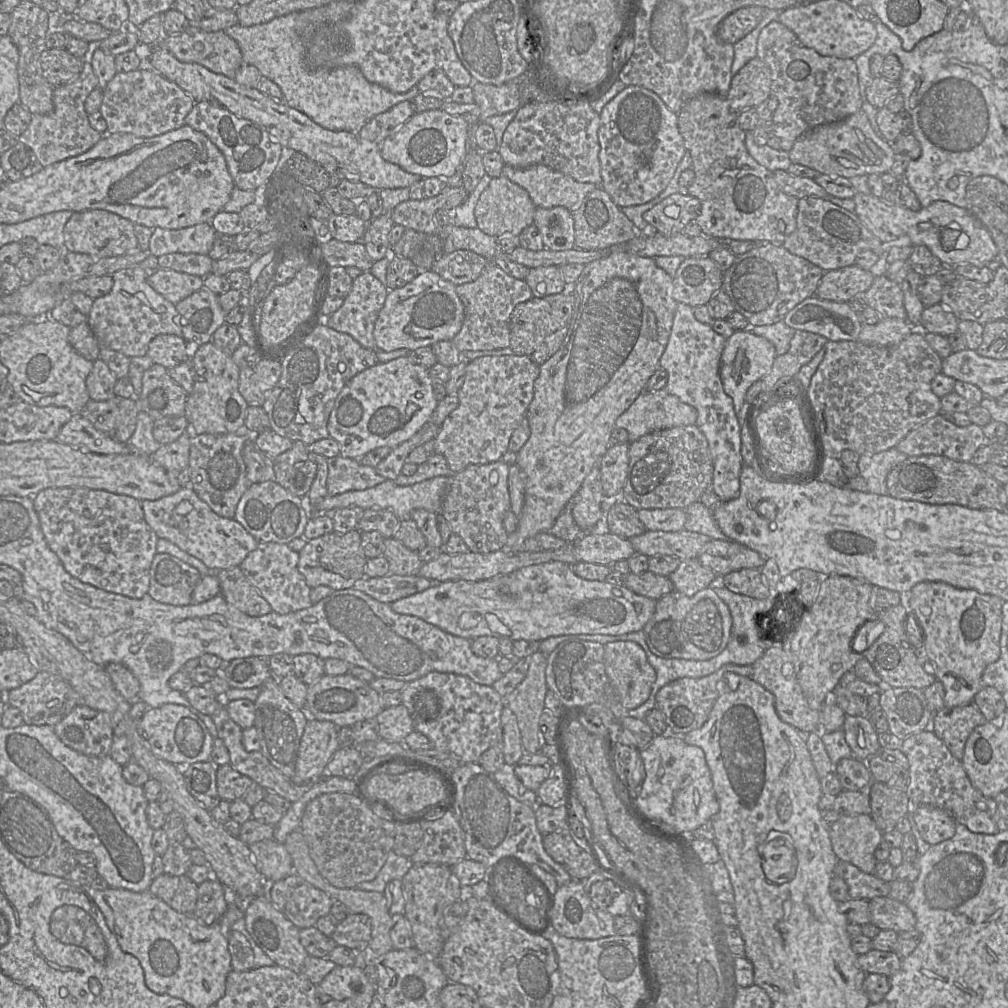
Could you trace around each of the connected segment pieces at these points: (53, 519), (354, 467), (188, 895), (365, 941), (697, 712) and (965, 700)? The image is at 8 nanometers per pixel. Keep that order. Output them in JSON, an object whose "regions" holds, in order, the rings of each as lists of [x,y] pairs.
{"regions":[[[[65,487],[41,490],[33,496],[33,502],[46,541],[68,573],[131,598],[141,598],[148,592],[158,536],[144,518],[141,501],[105,490]]],[[[340,455],[327,458],[327,466],[327,496],[365,490],[386,480],[376,473],[374,467],[362,465],[356,459]]],[[[163,873],[153,879],[148,891],[174,910],[193,915],[198,899],[198,885],[188,875],[173,876]]],[[[349,913],[336,924],[331,937],[339,946],[366,954],[371,940],[371,919],[366,914]]],[[[726,664],[717,671],[700,678],[680,678],[664,685],[656,695],[656,707],[665,716],[668,729],[683,736],[692,730],[701,728],[707,719],[717,700],[717,682],[725,673],[736,673],[740,676],[751,677],[752,665]]],[[[942,581],[919,582],[905,595],[905,599],[908,609],[923,627],[925,658],[931,661],[936,669],[936,678],[945,688],[945,707],[972,703],[974,696],[984,687],[982,674],[985,668],[1001,655],[1004,600]]]]}

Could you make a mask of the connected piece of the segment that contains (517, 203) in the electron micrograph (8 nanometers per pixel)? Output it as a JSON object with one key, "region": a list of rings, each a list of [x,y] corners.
{"region":[[[501,175],[492,178],[487,188],[481,193],[474,209],[477,227],[484,233],[502,237],[505,235],[519,236],[519,234],[534,221],[536,206],[528,192]]]}

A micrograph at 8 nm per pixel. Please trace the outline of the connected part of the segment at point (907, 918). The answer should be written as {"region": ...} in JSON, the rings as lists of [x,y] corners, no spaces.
{"region":[[[886,897],[869,900],[870,922],[881,930],[897,933],[915,929],[916,917],[906,903]]]}

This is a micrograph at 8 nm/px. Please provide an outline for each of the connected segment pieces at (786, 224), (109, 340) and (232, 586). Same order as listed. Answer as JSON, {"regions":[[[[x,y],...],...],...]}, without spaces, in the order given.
{"regions":[[[[703,92],[689,99],[680,109],[677,114],[678,129],[684,139],[684,146],[690,152],[692,158],[691,168],[694,170],[695,177],[693,182],[686,188],[689,195],[697,198],[701,203],[701,210],[696,223],[702,230],[702,234],[711,236],[720,240],[749,240],[760,243],[773,243],[783,245],[785,239],[796,229],[796,219],[798,211],[799,199],[785,193],[773,177],[773,172],[769,171],[764,166],[760,165],[747,151],[745,146],[745,131],[742,130],[737,123],[737,114],[733,112],[728,104],[728,100],[724,96],[719,96],[715,93]]],[[[133,265],[112,275],[111,291],[93,301],[87,323],[100,347],[118,351],[128,356],[147,355],[149,342],[159,334],[182,337],[179,315],[175,305],[167,301],[147,283],[148,272],[139,265]]],[[[239,566],[214,573],[220,582],[220,594],[238,610],[253,617],[263,616],[272,611],[268,602],[250,584]]]]}

